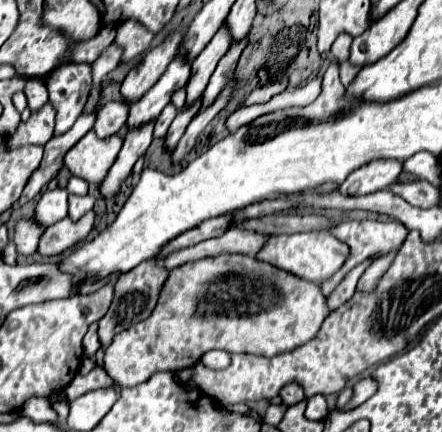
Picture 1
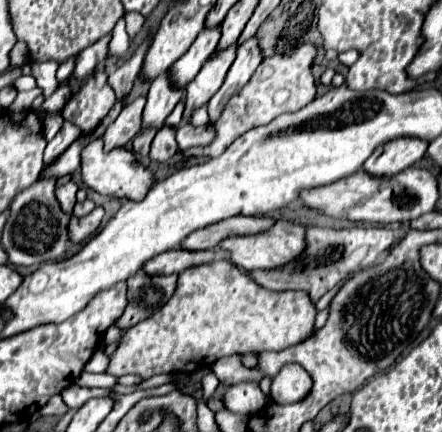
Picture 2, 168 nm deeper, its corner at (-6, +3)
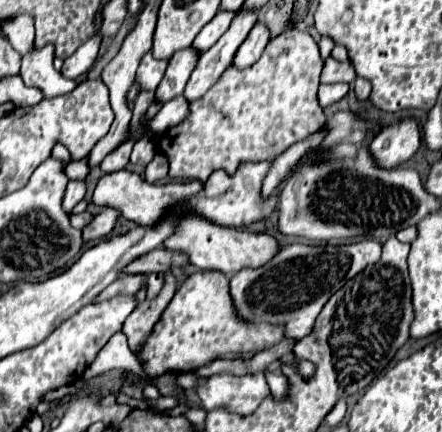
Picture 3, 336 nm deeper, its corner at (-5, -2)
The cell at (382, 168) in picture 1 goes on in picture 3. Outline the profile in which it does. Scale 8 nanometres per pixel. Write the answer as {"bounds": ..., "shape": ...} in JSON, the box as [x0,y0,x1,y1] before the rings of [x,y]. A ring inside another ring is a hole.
{"bounds":[369,117,421,167],"shape":[[[413,117],[393,121],[375,135],[369,149],[379,167],[397,167],[407,161],[421,145],[419,121]]]}

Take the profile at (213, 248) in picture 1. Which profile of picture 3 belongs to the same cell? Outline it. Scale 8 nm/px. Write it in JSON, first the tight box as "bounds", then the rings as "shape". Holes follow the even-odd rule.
{"bounds":[93,275,145,303],"shape":[[[123,275],[119,279],[115,279],[105,291],[101,291],[101,295],[97,299],[93,299],[93,303],[111,299],[115,295],[135,295],[141,289],[141,283],[145,281],[145,275]]]}

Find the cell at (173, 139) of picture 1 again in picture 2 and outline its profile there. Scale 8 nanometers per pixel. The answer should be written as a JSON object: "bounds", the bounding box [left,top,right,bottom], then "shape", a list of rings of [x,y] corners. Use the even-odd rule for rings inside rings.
{"bounds":[182,44,236,124],"shape":[[[236,44],[216,54],[214,58],[208,58],[202,70],[198,72],[198,76],[186,86],[186,110],[182,116],[184,124],[192,120],[192,114],[196,108],[208,104],[208,100],[218,92],[234,58],[236,58]]]}

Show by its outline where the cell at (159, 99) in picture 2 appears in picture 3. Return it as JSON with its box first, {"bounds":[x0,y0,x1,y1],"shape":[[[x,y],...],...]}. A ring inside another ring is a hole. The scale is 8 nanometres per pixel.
{"bounds":[155,47,201,103],"shape":[[[187,47],[185,51],[177,51],[177,55],[173,55],[173,59],[169,59],[169,67],[165,71],[163,81],[157,87],[155,99],[165,103],[173,97],[183,95],[185,83],[187,83],[189,75],[193,73],[193,63],[197,63],[199,55],[201,53],[195,47]]]}

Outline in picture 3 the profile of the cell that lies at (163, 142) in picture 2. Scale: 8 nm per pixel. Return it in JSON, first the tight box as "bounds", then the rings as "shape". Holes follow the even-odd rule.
{"bounds":[145,155,169,183],"shape":[[[155,155],[153,161],[147,165],[145,179],[149,183],[157,183],[157,181],[161,181],[161,179],[167,177],[167,169],[169,169],[169,163],[167,163],[165,155]]]}

